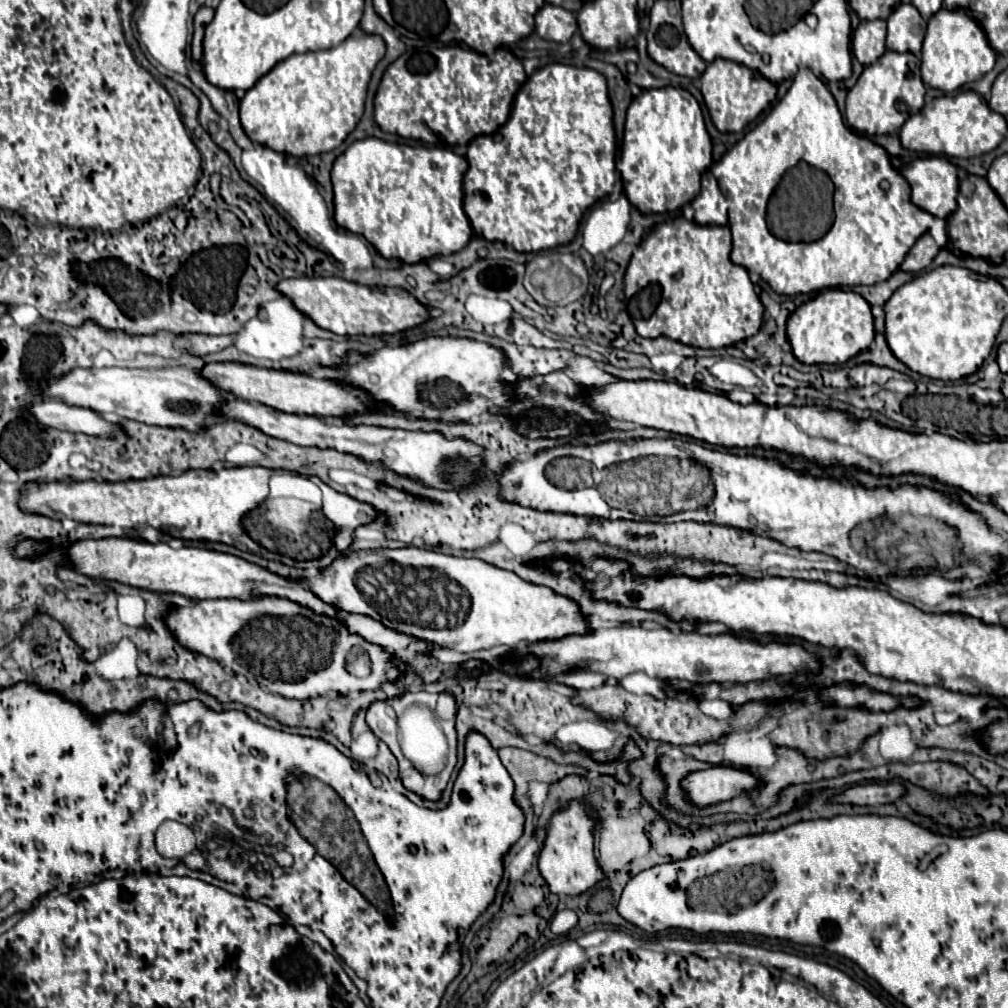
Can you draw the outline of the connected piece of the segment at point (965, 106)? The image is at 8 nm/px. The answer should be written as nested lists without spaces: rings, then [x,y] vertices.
[[[959,91],[951,95],[941,95],[925,103],[925,107],[913,117],[909,117],[901,131],[899,139],[905,149],[947,157],[975,157],[993,151],[1007,135],[1007,121],[989,109],[987,101],[975,91]]]

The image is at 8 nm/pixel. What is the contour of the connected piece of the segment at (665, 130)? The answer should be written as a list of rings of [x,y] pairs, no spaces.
[[[661,87],[661,89],[645,89],[627,109],[625,137],[621,147],[621,179],[625,187],[625,195],[633,207],[641,213],[663,213],[663,197],[667,199],[667,209],[675,211],[697,197],[701,191],[701,175],[713,162],[712,139],[705,129],[703,113],[697,99],[683,87]]]

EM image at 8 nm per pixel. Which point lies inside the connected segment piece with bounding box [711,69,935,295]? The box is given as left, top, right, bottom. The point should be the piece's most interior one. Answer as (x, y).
(876, 223)

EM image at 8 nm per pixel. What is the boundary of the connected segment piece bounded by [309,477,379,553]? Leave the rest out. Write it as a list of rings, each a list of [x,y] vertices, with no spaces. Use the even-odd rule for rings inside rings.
[[[309,477],[309,479],[323,491],[323,513],[337,529],[333,545],[339,553],[343,553],[345,549],[351,547],[355,529],[361,525],[373,523],[379,513],[369,503],[363,503],[349,495],[337,493],[329,485],[325,485],[319,477]]]

